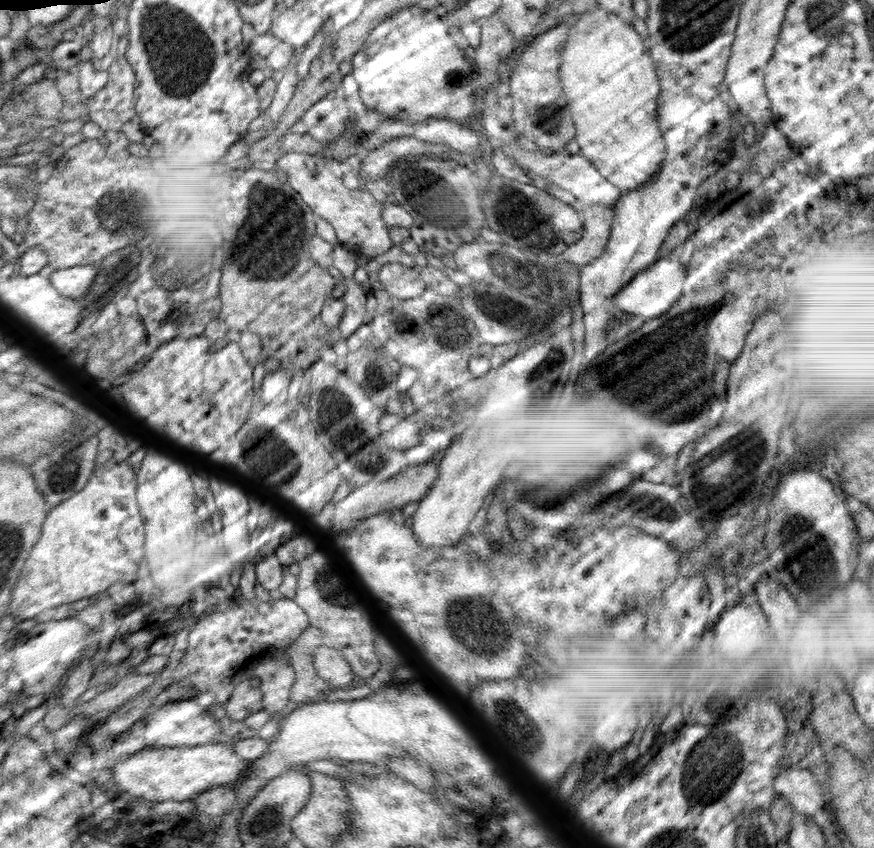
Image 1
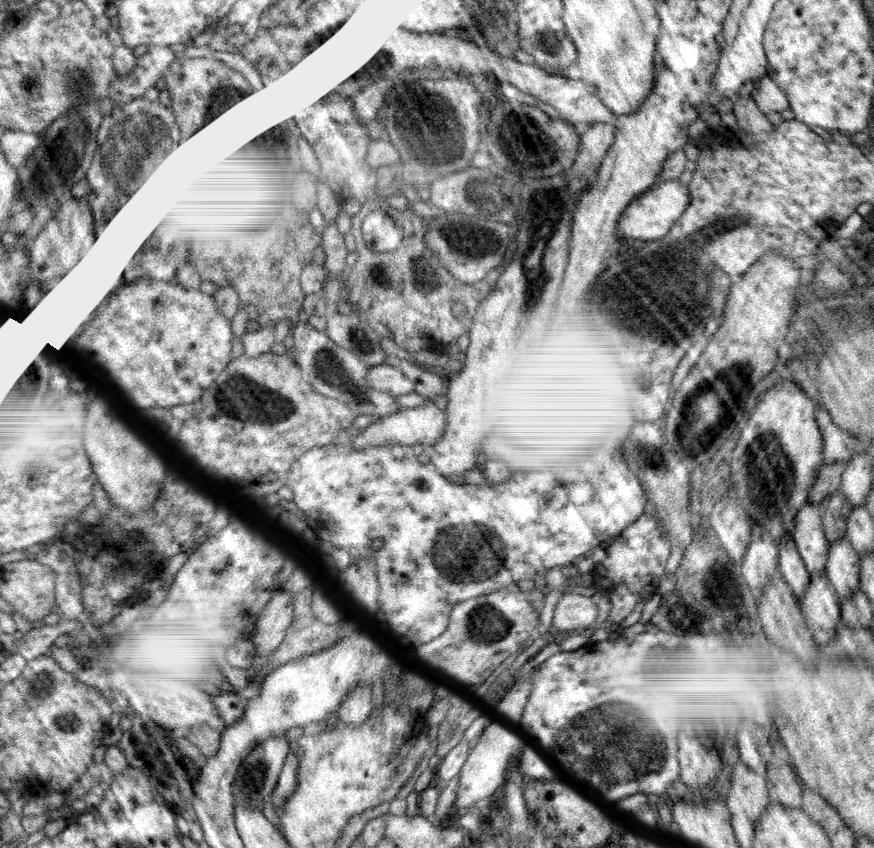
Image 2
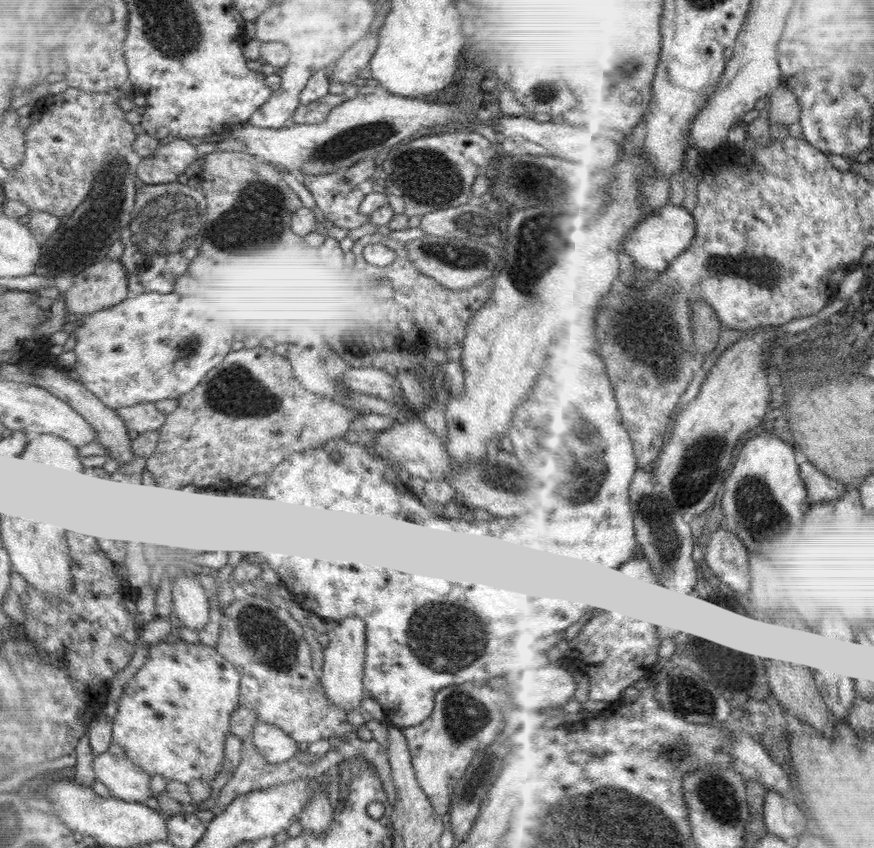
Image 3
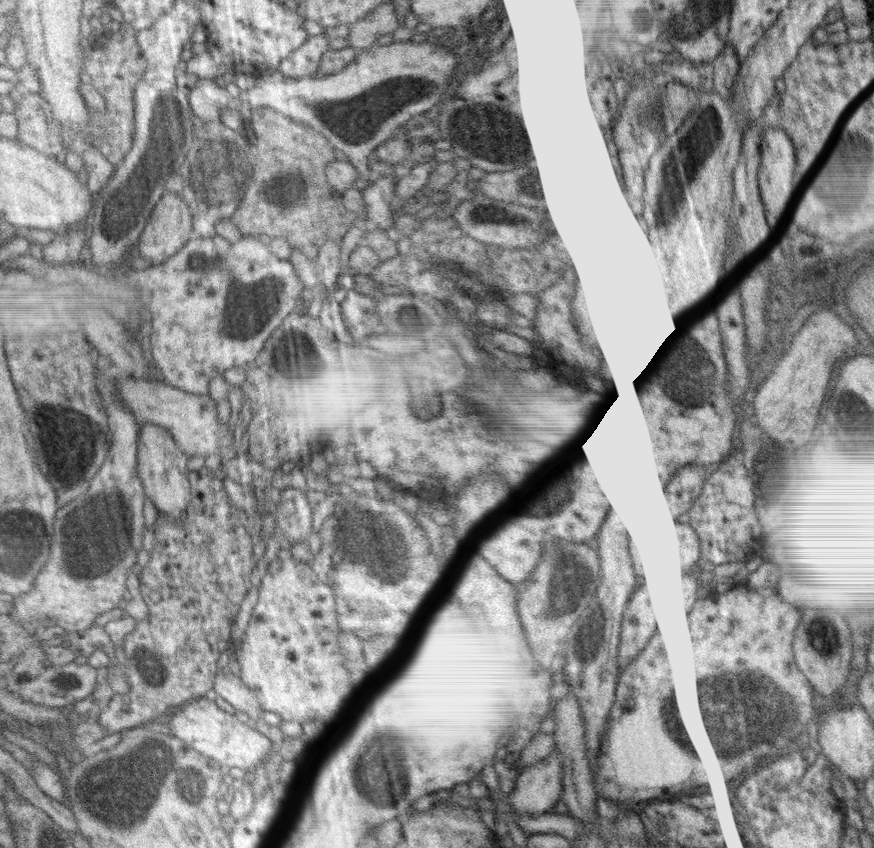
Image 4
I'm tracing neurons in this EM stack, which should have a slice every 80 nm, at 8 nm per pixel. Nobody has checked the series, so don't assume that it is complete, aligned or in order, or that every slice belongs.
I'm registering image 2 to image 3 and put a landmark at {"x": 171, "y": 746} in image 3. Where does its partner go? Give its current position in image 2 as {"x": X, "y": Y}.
{"x": 220, "y": 617}

